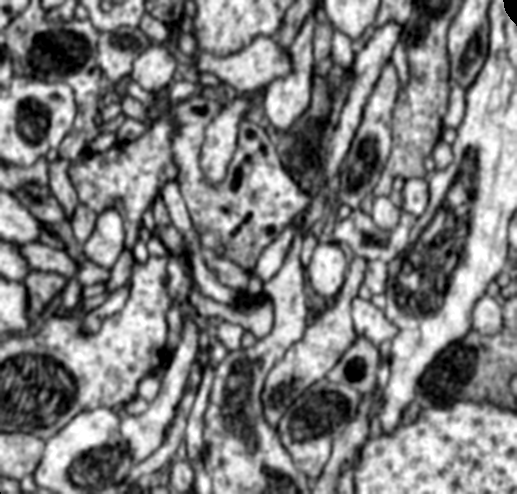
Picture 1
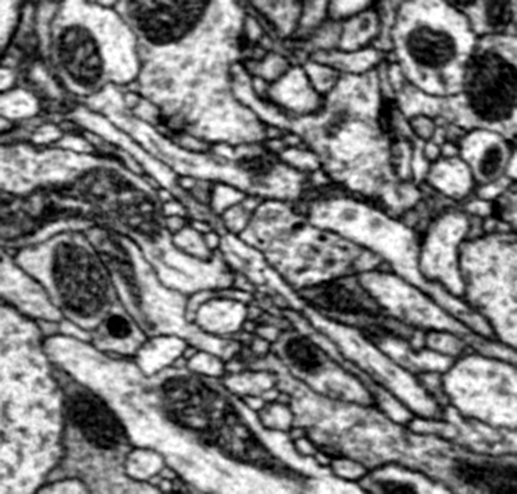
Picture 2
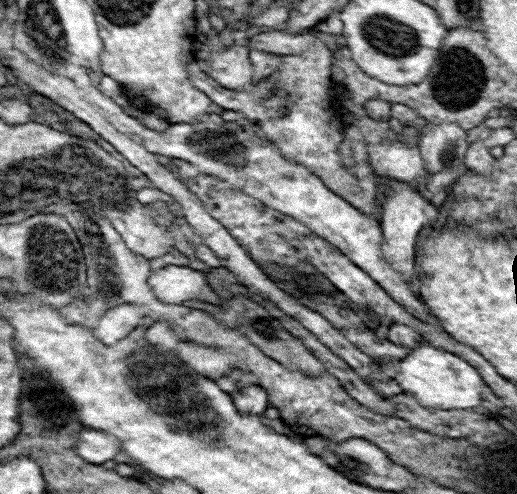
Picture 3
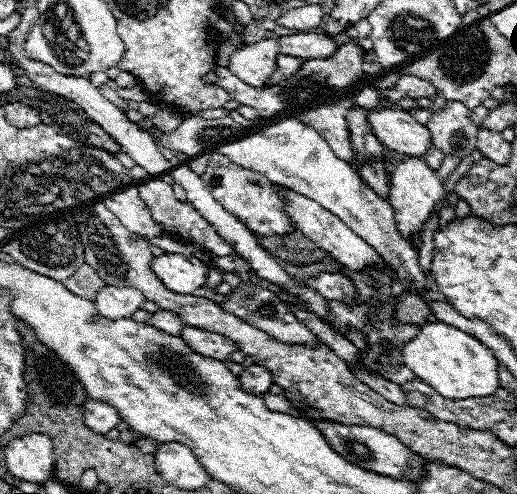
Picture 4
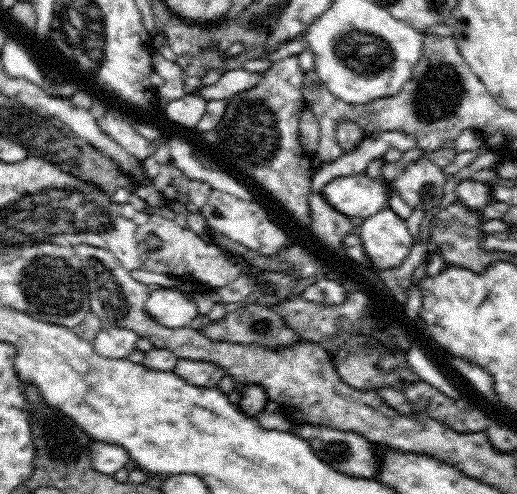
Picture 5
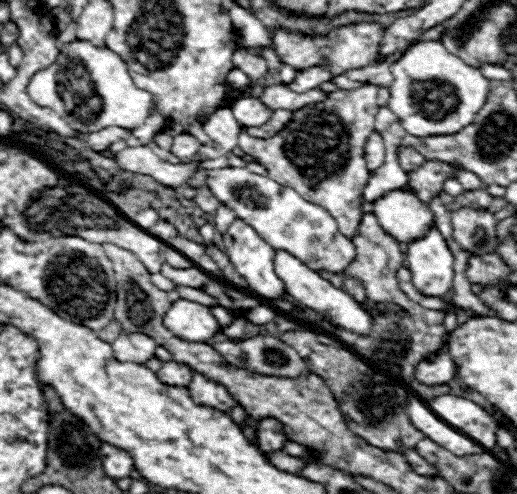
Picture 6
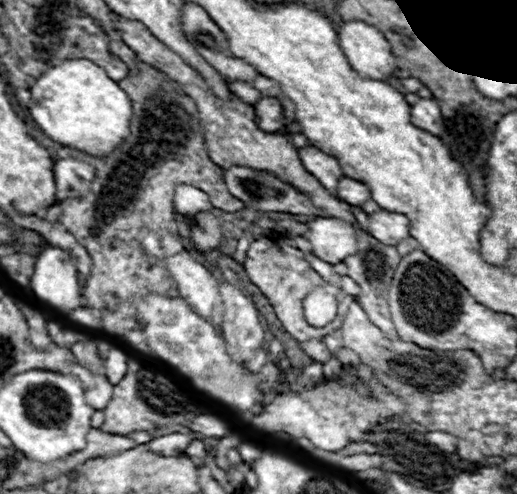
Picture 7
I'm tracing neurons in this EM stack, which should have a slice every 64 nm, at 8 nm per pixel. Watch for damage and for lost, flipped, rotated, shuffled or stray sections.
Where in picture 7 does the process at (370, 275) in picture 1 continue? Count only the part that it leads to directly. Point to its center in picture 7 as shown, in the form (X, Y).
(353, 191)

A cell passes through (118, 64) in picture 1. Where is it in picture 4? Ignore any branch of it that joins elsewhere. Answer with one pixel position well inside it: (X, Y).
(456, 136)

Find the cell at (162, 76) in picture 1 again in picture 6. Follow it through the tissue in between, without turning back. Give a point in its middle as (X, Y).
(402, 216)

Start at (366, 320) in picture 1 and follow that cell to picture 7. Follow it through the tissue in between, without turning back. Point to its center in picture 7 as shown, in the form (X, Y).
(391, 229)

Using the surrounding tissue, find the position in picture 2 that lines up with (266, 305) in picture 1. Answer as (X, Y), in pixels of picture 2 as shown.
(200, 250)

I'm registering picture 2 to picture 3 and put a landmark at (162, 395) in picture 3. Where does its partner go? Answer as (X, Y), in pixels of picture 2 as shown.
(198, 414)

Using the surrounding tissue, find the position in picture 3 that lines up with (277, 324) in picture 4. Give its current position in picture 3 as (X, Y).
(272, 341)

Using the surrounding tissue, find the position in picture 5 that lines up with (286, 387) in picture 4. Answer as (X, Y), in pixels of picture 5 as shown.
(279, 402)

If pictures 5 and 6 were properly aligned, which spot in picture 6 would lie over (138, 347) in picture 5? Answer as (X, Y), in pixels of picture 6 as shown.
(160, 356)

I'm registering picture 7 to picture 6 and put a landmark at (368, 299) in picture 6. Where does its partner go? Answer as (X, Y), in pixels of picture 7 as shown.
(127, 251)

